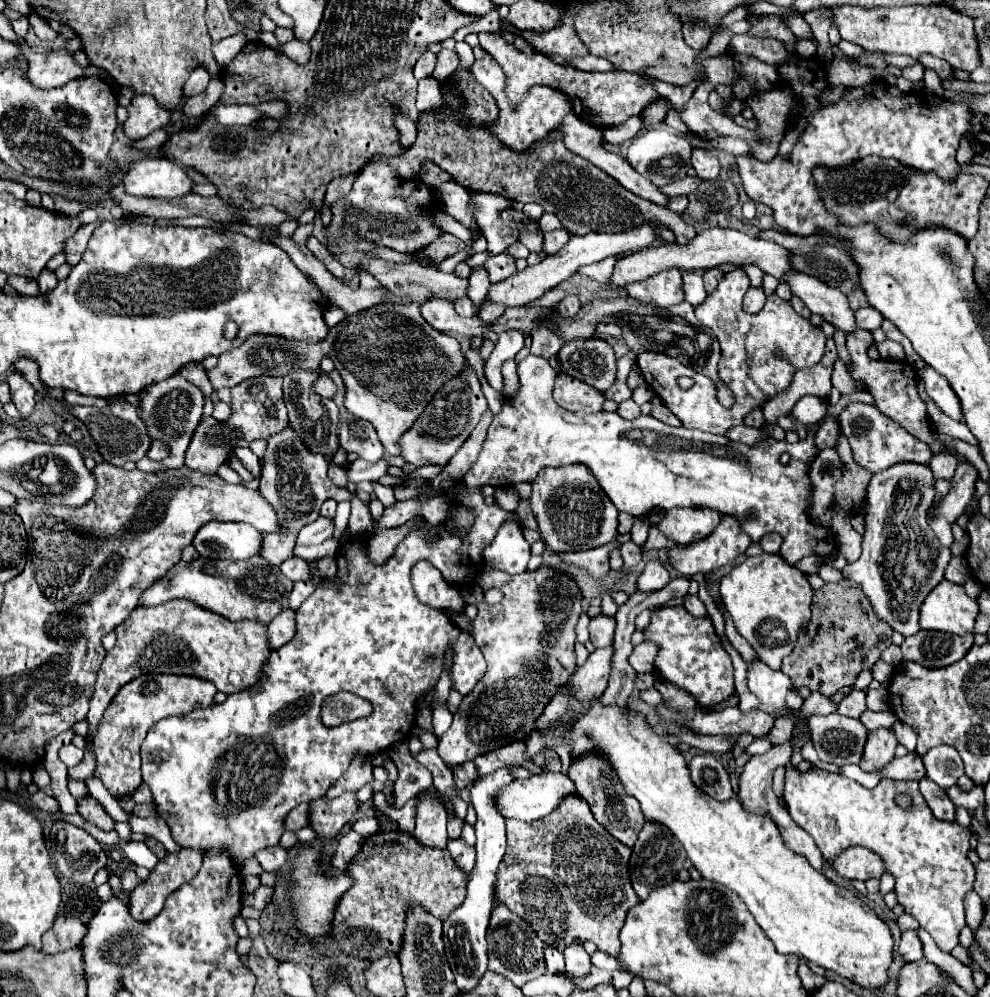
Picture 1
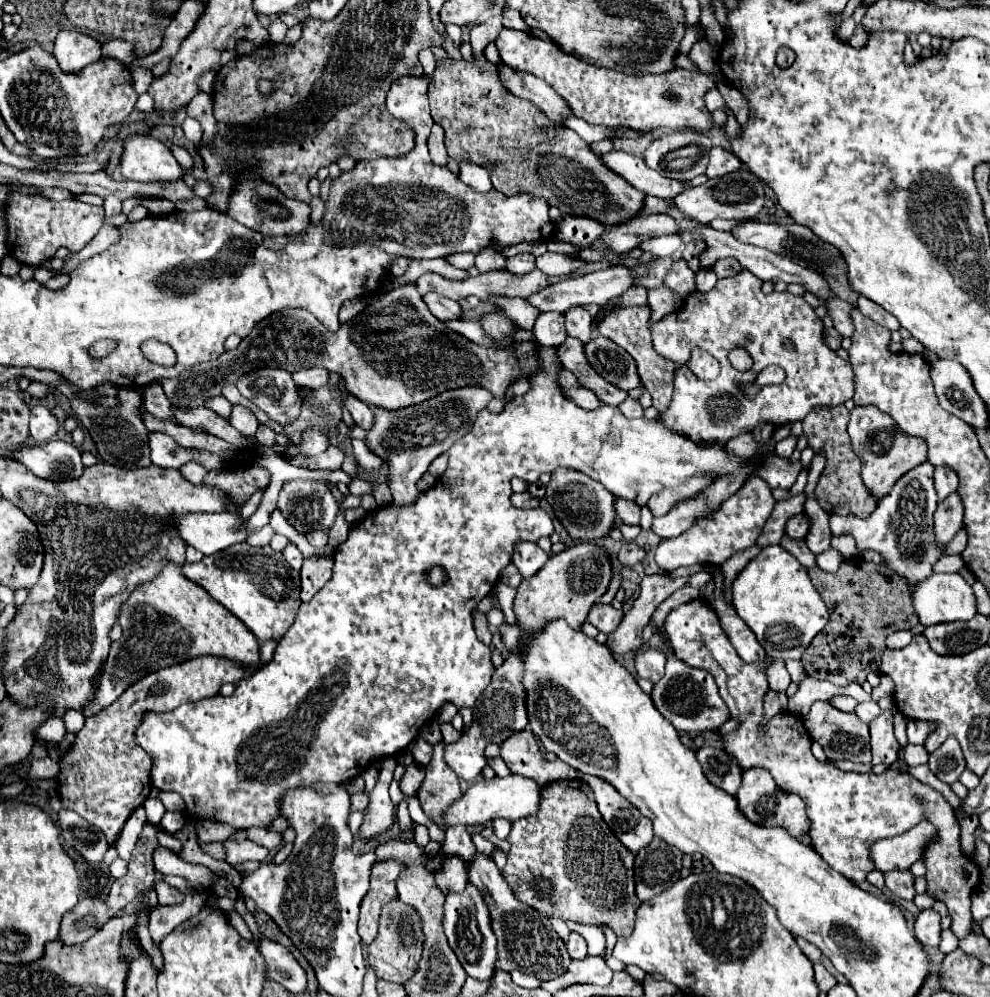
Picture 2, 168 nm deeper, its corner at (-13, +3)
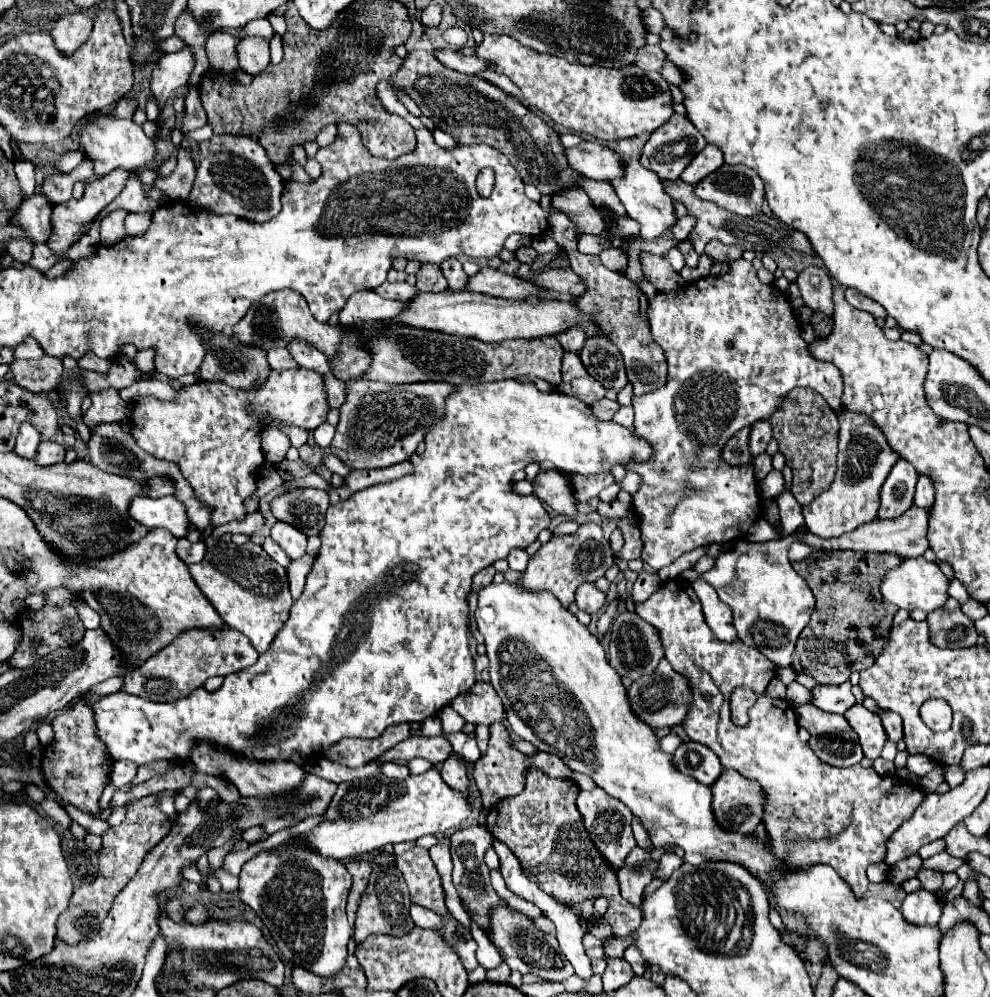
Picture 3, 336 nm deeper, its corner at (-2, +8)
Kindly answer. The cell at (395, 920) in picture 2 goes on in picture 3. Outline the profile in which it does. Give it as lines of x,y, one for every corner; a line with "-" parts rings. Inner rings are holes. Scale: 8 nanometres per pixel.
374,864
372,874
368,878
368,886
364,890
364,896
360,898
360,906
356,912
356,930
354,938
360,944
360,940
366,940
368,934
392,934
392,936
402,936
404,932
412,930
412,918
408,916
410,908
410,894
408,886
404,882
404,876
398,872
394,864
388,866
378,866

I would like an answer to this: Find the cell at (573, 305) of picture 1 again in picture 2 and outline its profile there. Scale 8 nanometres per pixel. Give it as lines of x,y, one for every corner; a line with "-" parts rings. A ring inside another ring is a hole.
581,305
577,307
571,307
567,313
565,313
565,327
567,327
567,333
571,337
577,337
581,339
583,343
591,341
591,321
593,317
589,315
589,311

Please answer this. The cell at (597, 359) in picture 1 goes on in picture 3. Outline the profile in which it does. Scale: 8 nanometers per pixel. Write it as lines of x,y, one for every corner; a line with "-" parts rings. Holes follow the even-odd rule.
596,336
596,340
586,340
580,358
588,374
604,388
620,390
628,384
622,354
608,338

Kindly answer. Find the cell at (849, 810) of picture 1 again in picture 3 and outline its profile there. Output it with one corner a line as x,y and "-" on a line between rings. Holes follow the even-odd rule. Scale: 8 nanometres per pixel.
680,578
666,580
648,600
636,604
636,612
660,632
666,660
678,674
688,680
692,702
688,704
688,714
682,720
684,732
690,736
690,740
708,746
720,758
720,764
724,768
740,772
744,778
758,782
764,790
766,798
762,824
768,834
766,846
778,860
786,862
784,870
796,872
806,870
812,864
828,864
850,886
854,896
862,898
868,890
867,867
874,862
883,861
887,850
886,841
924,800
920,788
908,784
906,780
896,780
894,776
880,776
874,768
862,768
860,764
852,768
834,768
816,758
812,748
798,738
794,706
788,700
772,700
764,696
764,688
774,678
776,666
762,652
756,652
756,648
748,648
740,640
718,640
704,622
698,596
694,594
690,582
-
736,686
748,686
758,694
756,704
748,710
750,724
746,728
738,728
730,720
730,692

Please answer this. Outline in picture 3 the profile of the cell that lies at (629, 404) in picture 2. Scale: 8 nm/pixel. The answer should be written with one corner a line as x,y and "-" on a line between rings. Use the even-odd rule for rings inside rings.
602,398
598,400
596,404
592,404
592,414
598,418
598,420
612,420
614,412
618,410
618,402
612,402
608,398

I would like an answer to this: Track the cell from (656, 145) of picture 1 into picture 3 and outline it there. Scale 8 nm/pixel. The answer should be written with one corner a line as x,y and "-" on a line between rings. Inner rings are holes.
676,114
676,116
672,116
672,120
668,120
668,124
662,124
656,132
650,134
648,142
644,144
644,154
642,154
640,162
642,162
648,170
656,172
662,180
676,180
676,178
680,178
680,174
682,174
682,170
686,168
686,164
692,162
692,158
694,158
706,144
708,144
708,142
706,142
704,136
696,130
696,126
694,126
686,116

